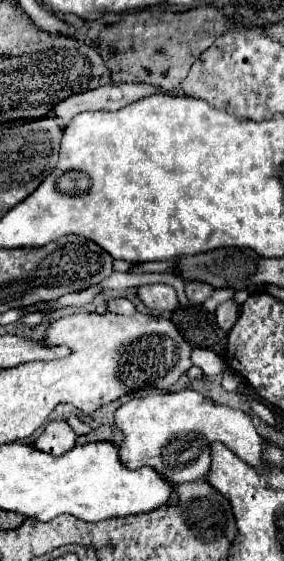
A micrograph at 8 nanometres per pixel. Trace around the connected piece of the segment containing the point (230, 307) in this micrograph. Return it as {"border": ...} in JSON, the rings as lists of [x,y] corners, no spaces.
{"border":[[[230,299],[230,301],[226,301],[226,303],[222,303],[222,305],[218,305],[218,309],[216,309],[216,321],[218,321],[218,327],[222,329],[222,331],[230,331],[232,327],[234,327],[234,323],[238,321],[238,305]]]}

